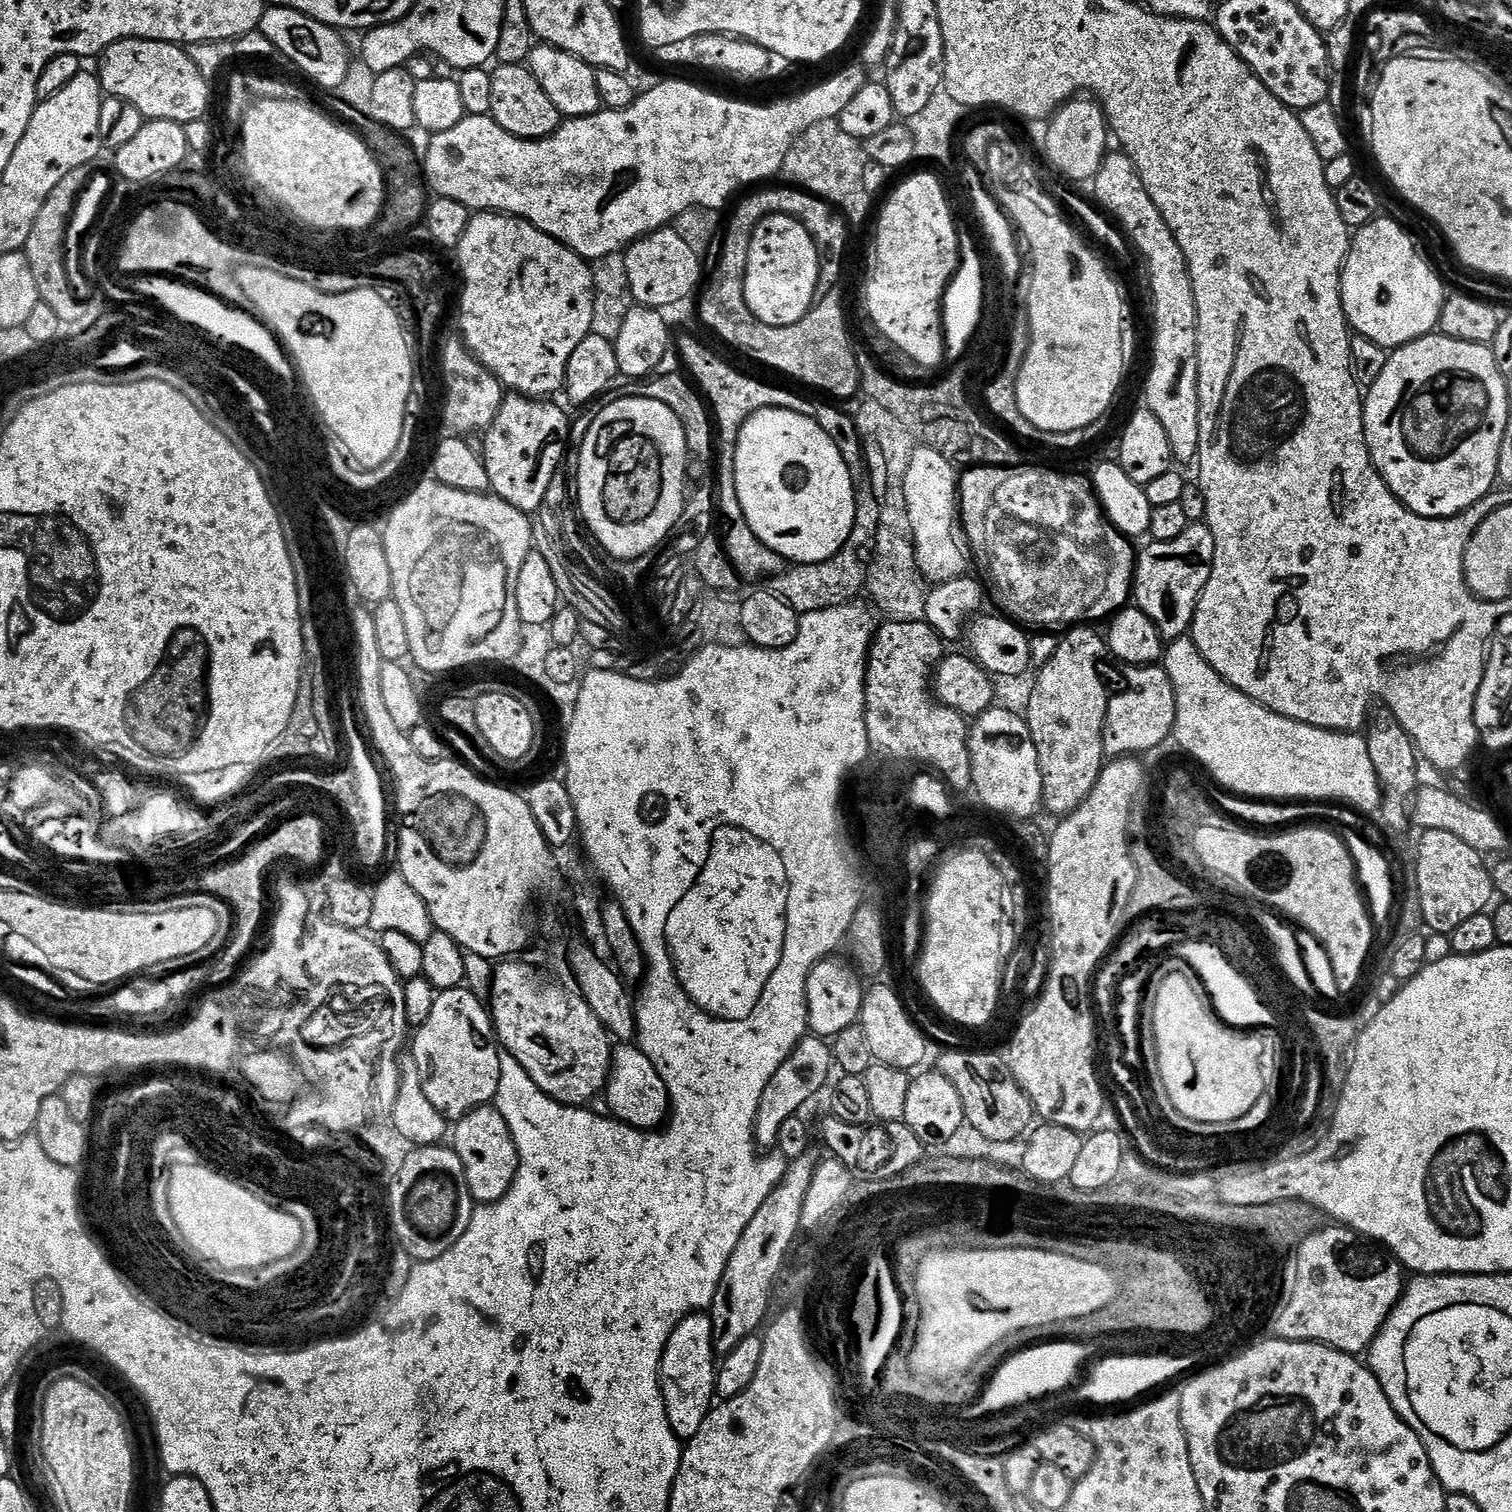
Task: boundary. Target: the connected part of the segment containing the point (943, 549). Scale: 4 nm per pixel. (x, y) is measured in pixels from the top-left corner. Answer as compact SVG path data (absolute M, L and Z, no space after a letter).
M917 446L906 470L903 492L908 499L910 522L913 526L912 544L916 551L920 572L932 582L941 582L965 575L970 568L970 545L964 535L964 525L958 519L958 468L951 464L938 450Z

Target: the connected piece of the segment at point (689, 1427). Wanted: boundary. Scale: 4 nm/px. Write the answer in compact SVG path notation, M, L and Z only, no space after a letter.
M694 1312L684 1317L683 1322L670 1334L664 1347L662 1362L660 1363L660 1389L666 1406L666 1418L670 1418L670 1426L674 1434L682 1442L690 1441L694 1434L698 1434L702 1422L711 1414L716 1394L716 1370L718 1357L714 1350L714 1326L711 1315L704 1312Z

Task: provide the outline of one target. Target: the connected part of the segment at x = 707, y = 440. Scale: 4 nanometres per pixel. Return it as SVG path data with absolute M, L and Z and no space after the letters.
M681 373L674 375L666 375L664 377L656 376L645 382L632 383L626 382L624 386L622 384L614 386L608 389L599 399L592 405L589 405L577 419L573 419L571 426L569 427L569 443L568 451L565 453L564 458L564 475L566 474L568 482L574 484L577 480L578 474L581 472L581 448L582 442L585 441L586 434L589 433L590 426L594 424L599 414L602 414L602 410L606 406L612 406L614 402L620 401L622 398L628 397L646 397L652 401L661 401L663 405L670 407L670 410L677 414L679 420L683 424L683 428L686 430L687 444L689 451L693 455L700 455L704 458L708 457L710 450L714 448L714 428L710 426L712 423L707 405L703 400L703 397L699 394L699 391L689 382L689 379Z

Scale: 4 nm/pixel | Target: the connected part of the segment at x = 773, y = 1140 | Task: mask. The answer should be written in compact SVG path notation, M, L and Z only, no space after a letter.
M813 1034L805 1035L796 1044L786 1062L778 1068L770 1083L762 1092L756 1115L755 1140L757 1147L762 1150L777 1149L778 1135L783 1122L797 1115L826 1084L830 1072L834 1070L831 1045L823 1038Z

